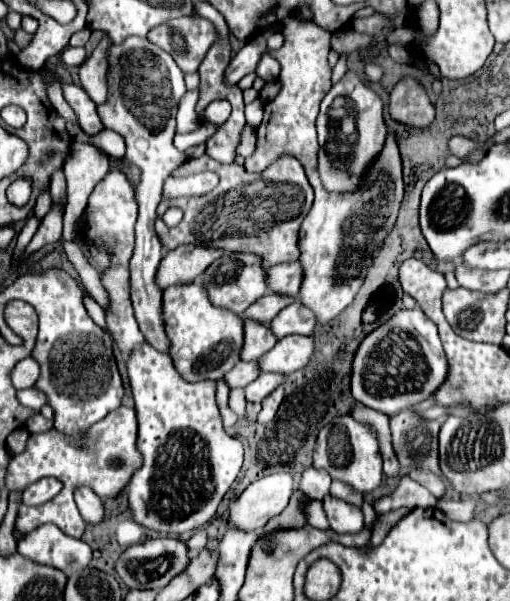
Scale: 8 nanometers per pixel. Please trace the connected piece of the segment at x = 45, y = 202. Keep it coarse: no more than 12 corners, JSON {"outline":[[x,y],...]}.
{"outline":[[49,192],[39,196],[35,206],[35,218],[41,220],[41,216],[49,212],[51,198]]}

